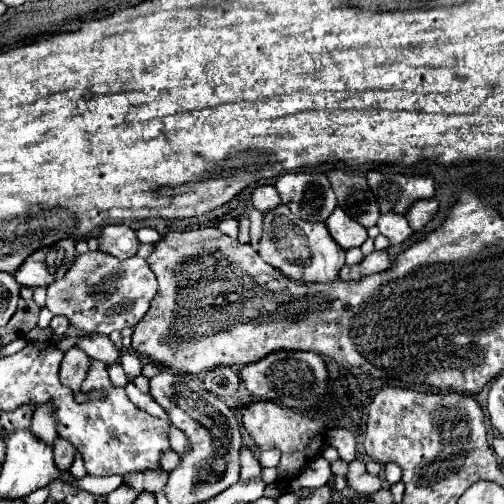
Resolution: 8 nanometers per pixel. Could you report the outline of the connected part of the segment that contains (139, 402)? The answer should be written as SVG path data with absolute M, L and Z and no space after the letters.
M129 383L129 385L125 387L125 391L127 391L127 397L129 397L139 409L143 409L143 411L147 411L149 415L155 415L155 417L159 417L159 419L169 419L167 413L163 411L163 407L161 407L151 395L141 393L133 383Z

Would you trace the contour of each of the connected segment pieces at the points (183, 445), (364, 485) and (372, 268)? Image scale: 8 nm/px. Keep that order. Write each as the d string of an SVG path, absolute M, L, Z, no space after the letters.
M171 427L169 429L169 445L173 451L177 451L181 455L187 449L187 439L183 437L183 433L179 433L179 429Z
M355 459L349 463L349 471L347 471L345 479L347 479L347 485L359 493L375 493L381 489L381 479L369 475L365 471L365 463L361 459Z
M383 249L383 251L373 251L373 253L367 255L367 257L361 261L361 265L359 265L359 269L361 269L363 275L383 273L383 271L387 271L387 269L391 269L391 267L393 267L393 261L389 259L387 249Z

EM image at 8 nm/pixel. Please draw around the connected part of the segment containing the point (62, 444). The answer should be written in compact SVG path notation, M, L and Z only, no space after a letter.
M57 437L55 445L53 445L53 453L55 453L55 467L59 471L69 471L73 459L75 459L75 447L67 445L67 441L63 441L61 437Z

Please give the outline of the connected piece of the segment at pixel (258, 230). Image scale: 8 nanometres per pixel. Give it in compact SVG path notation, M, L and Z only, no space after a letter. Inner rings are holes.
M251 209L249 219L251 219L251 245L259 251L259 241L263 237L263 213L259 213L257 209Z

